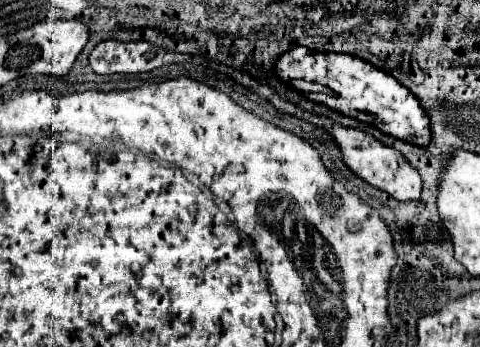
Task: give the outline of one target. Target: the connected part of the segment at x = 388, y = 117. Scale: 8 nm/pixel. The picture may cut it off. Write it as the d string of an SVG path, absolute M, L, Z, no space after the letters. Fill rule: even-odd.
M297 47L281 55L281 63L277 63L277 73L285 81L303 79L309 83L321 83L337 93L337 95L327 95L327 93L309 95L309 99L315 103L323 103L331 109L341 111L343 115L371 123L377 129L395 135L399 139L405 139L417 147L425 149L431 143L429 115L421 107L419 99L405 85L401 85L391 73L377 69L359 57L347 53L319 53L307 47Z

